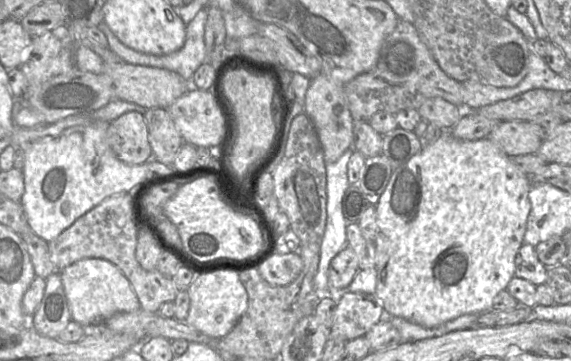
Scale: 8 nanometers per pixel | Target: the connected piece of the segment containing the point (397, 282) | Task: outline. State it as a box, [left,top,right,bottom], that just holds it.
[375,130,531,327]

